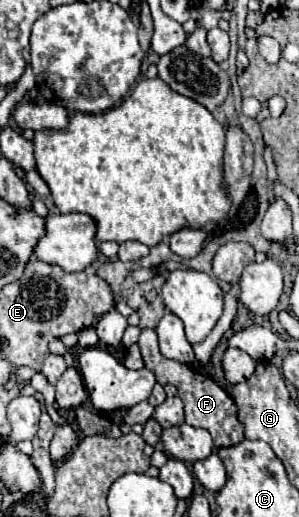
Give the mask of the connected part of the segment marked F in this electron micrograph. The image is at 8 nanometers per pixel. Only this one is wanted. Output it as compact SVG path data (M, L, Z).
M144 328L140 332L138 346L142 350L144 368L148 368L156 376L156 382L162 384L162 386L174 384L178 388L178 396L184 402L184 410L186 410L186 422L190 426L206 428L212 434L216 448L220 448L220 446L234 446L234 444L242 442L242 438L244 438L244 426L238 420L238 406L234 404L232 396L228 396L210 376L196 372L188 364L180 364L180 362L174 362L174 360L164 358L160 354L160 350L158 350L156 330Z

